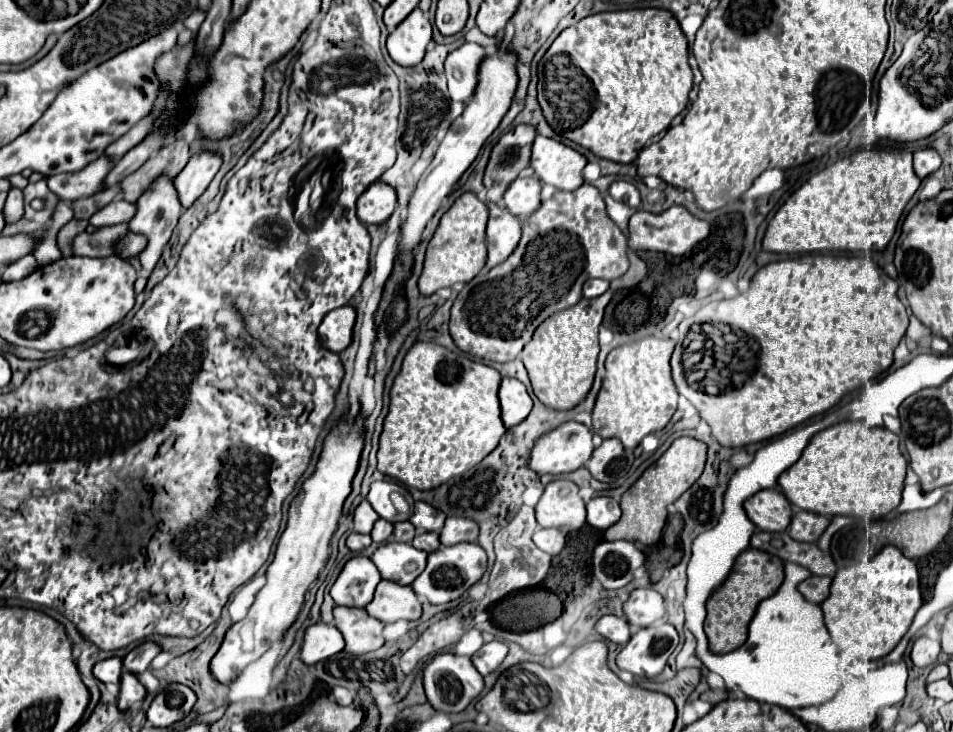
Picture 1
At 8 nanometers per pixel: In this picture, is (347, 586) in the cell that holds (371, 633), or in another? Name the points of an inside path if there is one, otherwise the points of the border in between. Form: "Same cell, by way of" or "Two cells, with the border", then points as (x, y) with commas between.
Two cells, with the border (336, 605), (365, 609)

